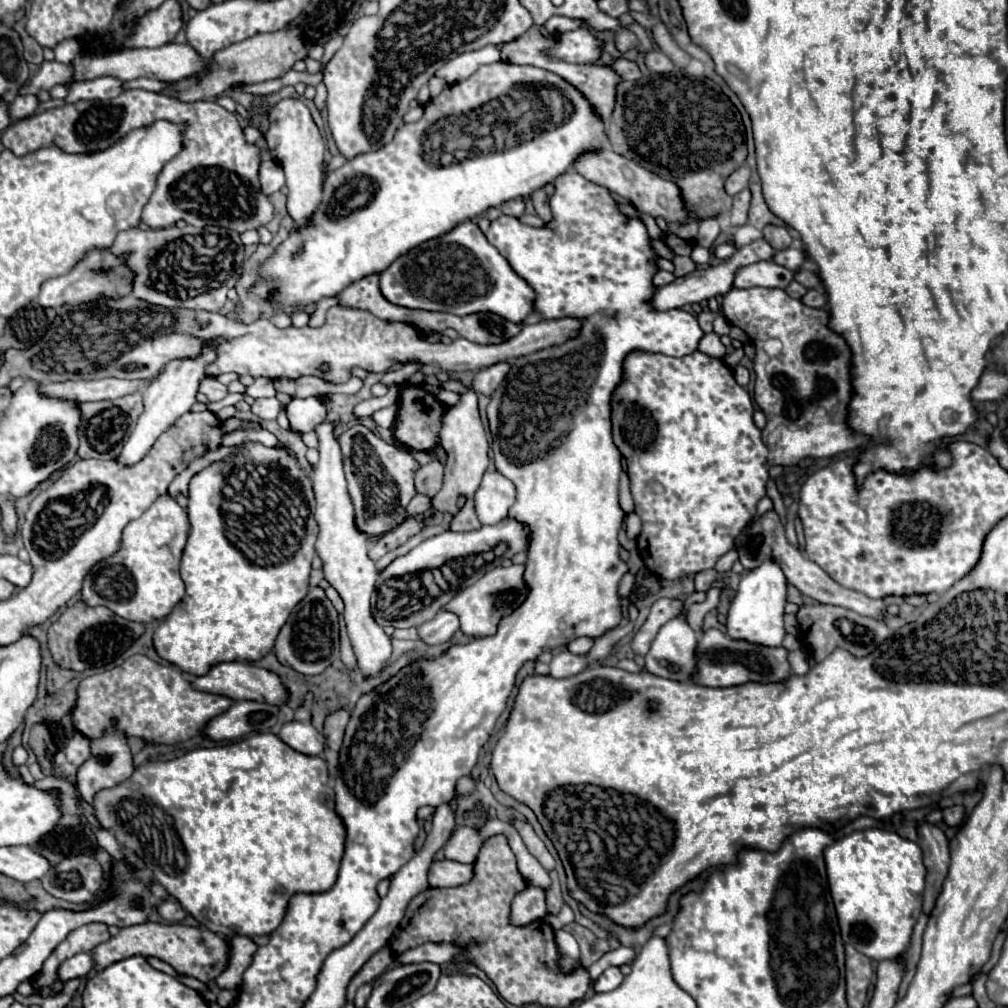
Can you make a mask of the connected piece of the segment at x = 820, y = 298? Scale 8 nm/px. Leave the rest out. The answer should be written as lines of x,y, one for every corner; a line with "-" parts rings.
808,289
808,293
802,297
802,303
806,303
808,307
818,307
818,309
822,309
822,307
826,307
828,299
826,299
824,293
820,293
820,291
816,291
816,289

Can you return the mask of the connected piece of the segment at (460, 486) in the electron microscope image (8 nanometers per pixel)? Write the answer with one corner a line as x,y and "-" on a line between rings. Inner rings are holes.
470,389
466,393
460,395
460,401
456,405
450,405
446,407
444,415
442,415
442,429
440,429
440,445
446,449
448,453
448,461
446,461
446,471
444,471
444,487
442,491
432,499
432,507
438,509
438,511
444,511
444,501
456,501
460,495
466,495
468,497
468,503
462,507
462,509
454,509
458,511
454,515
454,521
450,523
450,529
452,531
474,531
474,529
480,529
480,521
476,517
476,511
474,511
474,505
472,505
472,495
474,491
478,489
478,483
484,475
484,471
488,469
488,463
490,463
490,457
488,457
488,439
486,439
486,433
484,433
484,425
480,421
480,413
478,413
478,395

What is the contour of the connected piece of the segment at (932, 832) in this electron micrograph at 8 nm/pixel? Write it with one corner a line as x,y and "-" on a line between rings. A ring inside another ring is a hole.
930,823
918,825
918,845
924,853
924,865
928,869
926,877
926,891
924,891
924,905
922,911
930,915
930,911
936,905
936,899
942,891
942,883
948,875
950,865
950,851
948,851
948,839
946,835

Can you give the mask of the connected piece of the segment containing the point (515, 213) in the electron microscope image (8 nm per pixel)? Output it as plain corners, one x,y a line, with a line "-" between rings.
512,199
500,205
504,215
512,215
512,217
520,217
524,213
524,201
522,199

